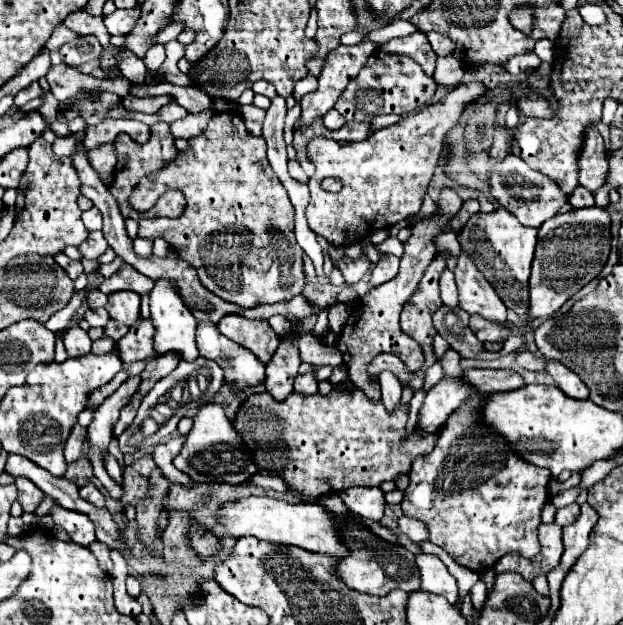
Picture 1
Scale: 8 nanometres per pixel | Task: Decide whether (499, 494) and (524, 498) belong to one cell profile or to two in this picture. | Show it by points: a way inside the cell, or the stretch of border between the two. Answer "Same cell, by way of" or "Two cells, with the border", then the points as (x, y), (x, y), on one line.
Same cell, by way of (513, 493)

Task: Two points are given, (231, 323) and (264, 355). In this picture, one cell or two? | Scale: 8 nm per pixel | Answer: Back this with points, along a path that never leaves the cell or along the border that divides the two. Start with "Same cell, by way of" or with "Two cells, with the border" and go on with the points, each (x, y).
Same cell, by way of (247, 333)

